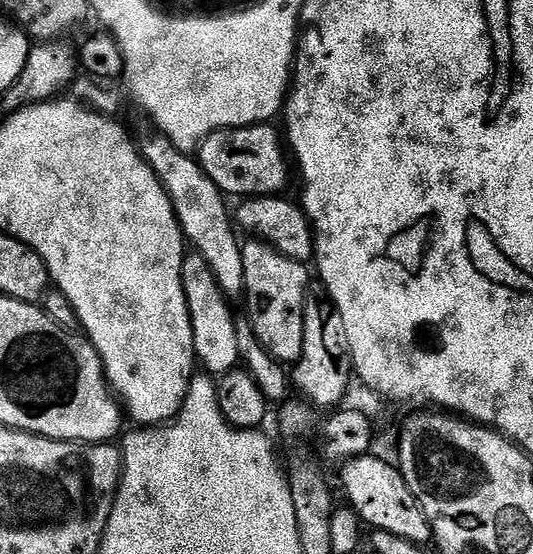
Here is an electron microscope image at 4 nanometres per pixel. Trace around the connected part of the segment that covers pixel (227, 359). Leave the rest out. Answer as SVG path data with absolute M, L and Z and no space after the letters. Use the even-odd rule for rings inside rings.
M188 253L183 260L181 280L185 288L185 300L189 304L189 320L193 324L193 348L198 365L208 375L222 376L240 365L237 350L236 315L231 315L227 296L209 272L209 266L199 254Z

